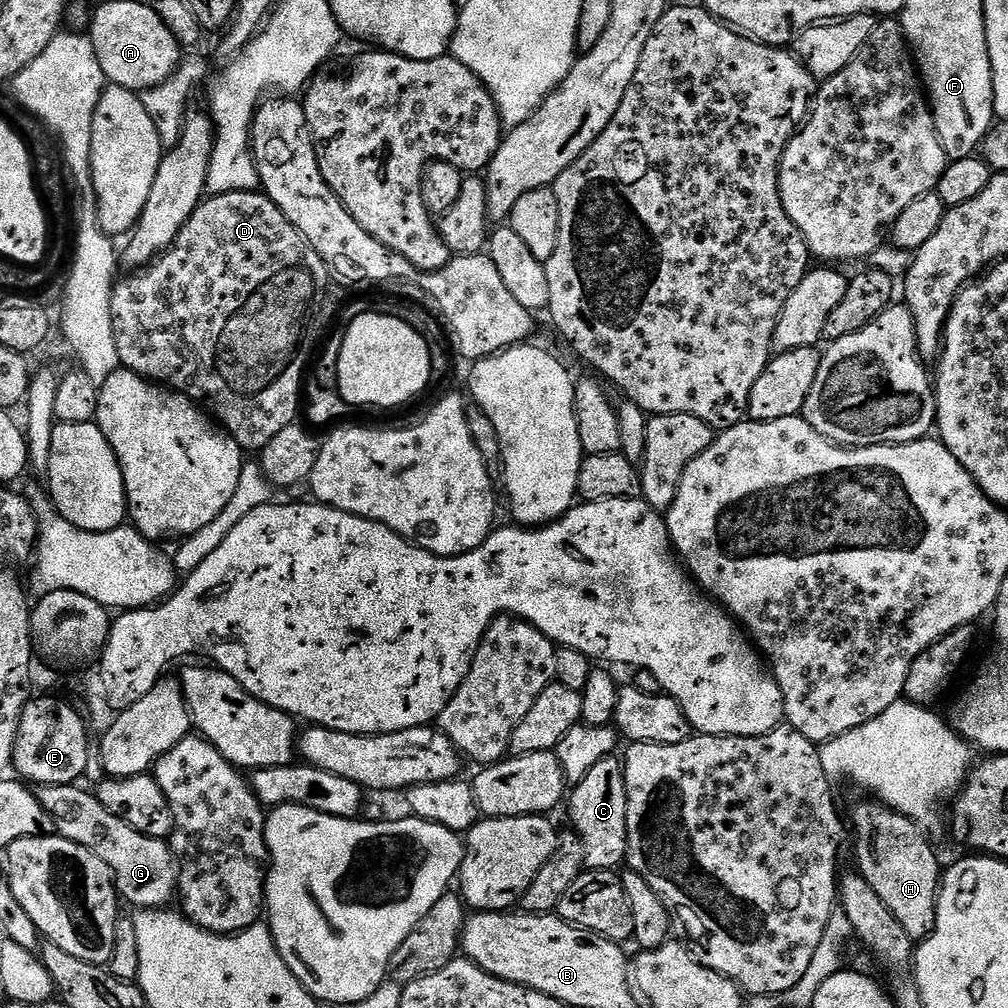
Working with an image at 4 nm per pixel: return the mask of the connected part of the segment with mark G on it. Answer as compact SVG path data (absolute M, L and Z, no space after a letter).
M46 784L35 789L38 802L42 802L50 818L54 818L57 833L70 842L78 846L86 846L86 850L98 854L98 858L102 858L102 862L106 862L106 866L112 871L117 893L125 901L128 899L133 904L131 906L133 909L163 908L171 905L171 900L173 903L178 892L178 861L172 855L171 847L163 840L155 840L134 830L134 826L122 822L122 818L110 814L110 810L106 810L106 806L102 806L102 802L98 802L98 798L89 789L87 792L80 787L76 784Z

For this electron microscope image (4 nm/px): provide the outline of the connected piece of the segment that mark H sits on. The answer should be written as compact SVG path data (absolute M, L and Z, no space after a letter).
M868 802L872 804L860 804L852 812L852 824L850 820L850 836L856 839L856 864L855 867L866 878L866 882L870 882L870 886L874 886L874 894L878 894L878 898L882 898L882 902L886 906L886 910L890 910L890 914L894 914L894 918L902 925L902 930L906 930L906 934L910 934L910 938L914 942L925 940L927 936L932 934L936 925L936 903L938 902L938 894L940 893L940 882L942 879L942 867L940 868L940 860L936 857L936 852L932 849L932 844L927 840L925 829L921 828L916 821L903 816L900 812L895 812L893 808L887 808L886 805L879 802Z

